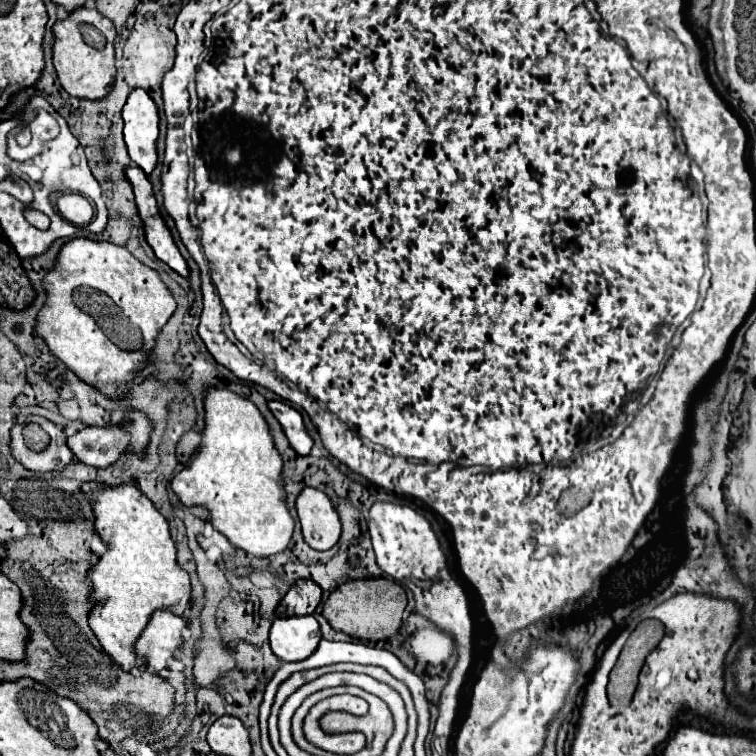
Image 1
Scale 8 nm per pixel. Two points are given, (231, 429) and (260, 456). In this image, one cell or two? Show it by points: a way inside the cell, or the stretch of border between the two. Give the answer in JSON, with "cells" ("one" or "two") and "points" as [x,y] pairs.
{"cells":"one","points":[[253,437]]}

